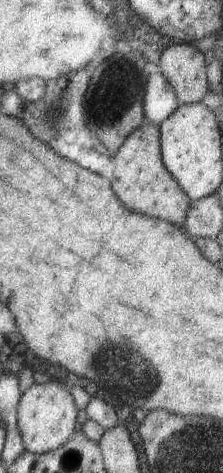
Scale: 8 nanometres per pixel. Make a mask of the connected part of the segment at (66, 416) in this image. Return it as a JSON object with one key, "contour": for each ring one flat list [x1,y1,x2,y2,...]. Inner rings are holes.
{"contour":[[52,380,41,384,33,383,19,397,17,405,17,426,21,435,23,449,41,454,56,449,74,432,76,406,64,384]]}

